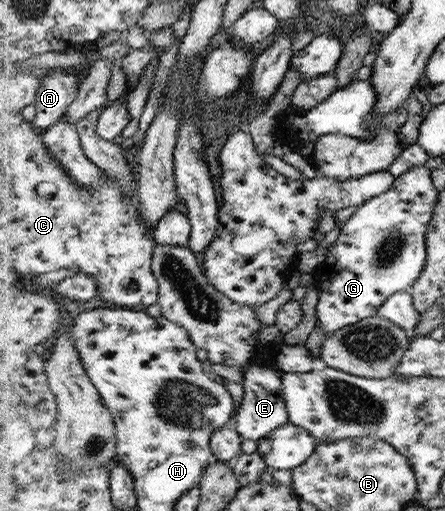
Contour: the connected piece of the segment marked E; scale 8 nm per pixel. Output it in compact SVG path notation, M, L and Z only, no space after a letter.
M251 366L244 374L244 399L236 415L236 429L244 439L260 440L268 437L273 430L290 423L289 410L284 397L284 379L278 369Z

